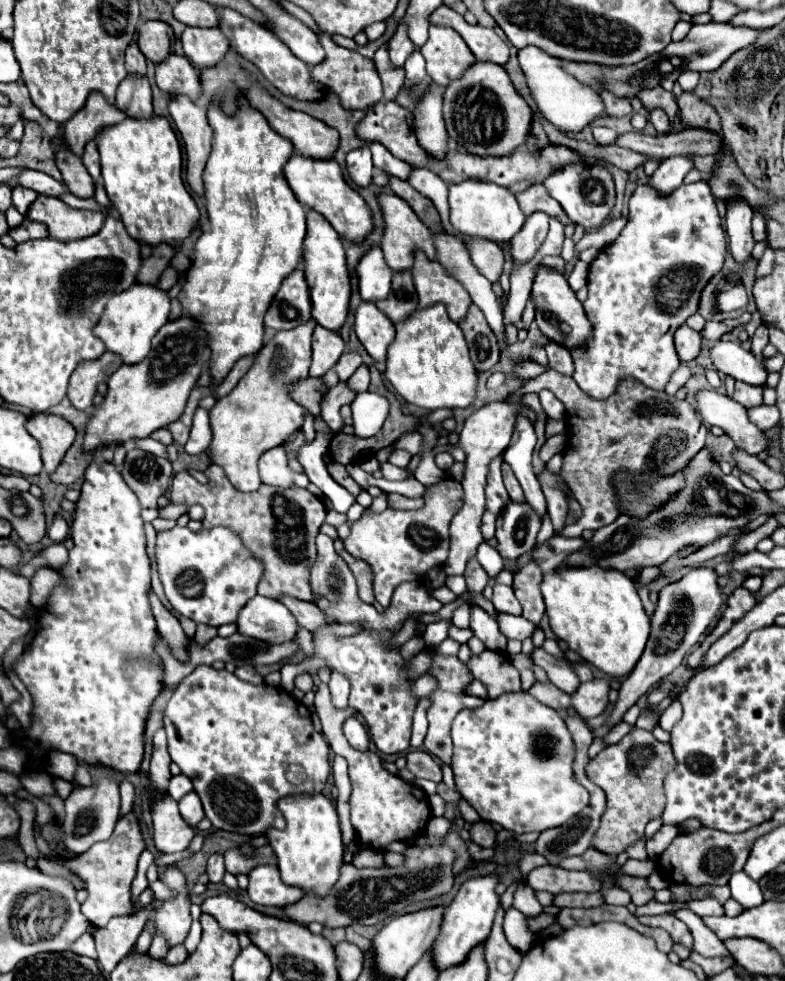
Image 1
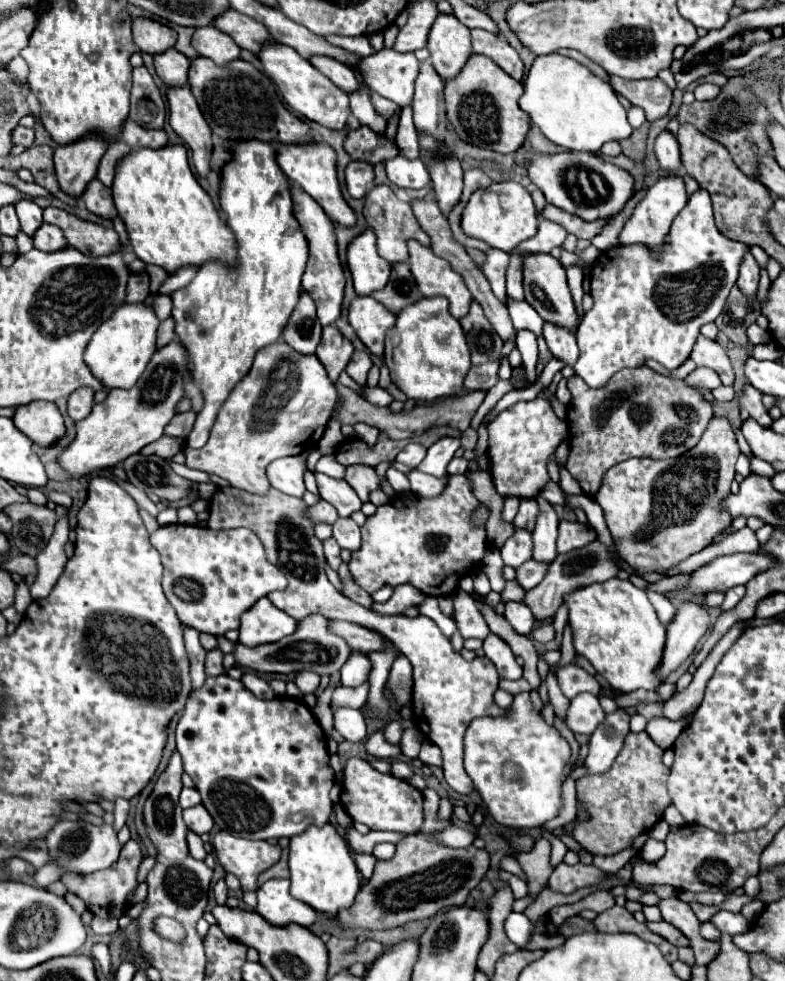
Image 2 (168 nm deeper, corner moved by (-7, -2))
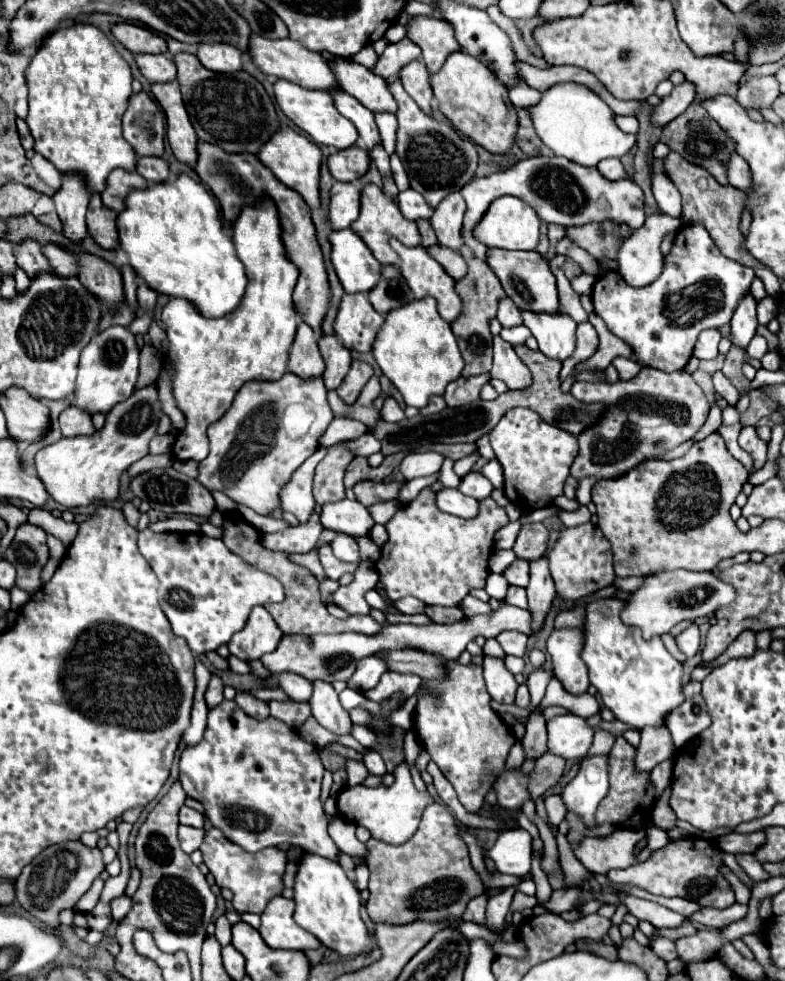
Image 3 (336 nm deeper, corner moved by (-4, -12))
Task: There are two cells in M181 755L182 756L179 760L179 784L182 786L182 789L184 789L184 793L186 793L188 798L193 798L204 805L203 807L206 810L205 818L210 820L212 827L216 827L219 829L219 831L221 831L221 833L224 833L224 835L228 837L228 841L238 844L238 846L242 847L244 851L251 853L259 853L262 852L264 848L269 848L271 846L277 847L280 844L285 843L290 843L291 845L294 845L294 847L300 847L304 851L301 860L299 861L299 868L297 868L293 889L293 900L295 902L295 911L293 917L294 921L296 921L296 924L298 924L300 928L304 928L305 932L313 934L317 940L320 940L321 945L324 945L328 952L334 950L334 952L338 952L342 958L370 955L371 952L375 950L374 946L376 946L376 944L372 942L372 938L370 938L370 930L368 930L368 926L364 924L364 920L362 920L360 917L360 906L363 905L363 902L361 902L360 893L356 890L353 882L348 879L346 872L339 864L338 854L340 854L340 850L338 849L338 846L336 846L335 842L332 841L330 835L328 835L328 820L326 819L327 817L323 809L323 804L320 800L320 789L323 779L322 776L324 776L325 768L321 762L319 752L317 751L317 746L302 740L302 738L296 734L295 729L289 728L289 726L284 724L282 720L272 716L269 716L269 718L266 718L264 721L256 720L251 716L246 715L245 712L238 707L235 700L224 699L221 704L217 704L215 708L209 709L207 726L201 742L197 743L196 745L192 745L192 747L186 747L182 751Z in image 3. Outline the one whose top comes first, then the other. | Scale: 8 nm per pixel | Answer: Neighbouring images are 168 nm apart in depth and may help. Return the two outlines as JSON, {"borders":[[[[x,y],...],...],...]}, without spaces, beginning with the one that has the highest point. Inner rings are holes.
{"borders":[[[[224,699],[221,704],[217,704],[215,708],[209,709],[207,716],[207,726],[205,728],[204,736],[201,742],[192,747],[186,747],[179,760],[180,763],[180,777],[179,784],[184,789],[184,793],[188,798],[193,798],[198,802],[201,802],[206,810],[205,818],[208,818],[212,823],[212,827],[216,827],[228,837],[228,841],[238,844],[244,851],[251,853],[262,852],[264,848],[271,846],[279,846],[280,844],[290,843],[294,847],[300,847],[305,853],[317,854],[327,860],[338,861],[338,854],[340,850],[336,846],[335,842],[332,841],[330,835],[328,835],[327,827],[328,820],[323,809],[323,804],[320,800],[320,789],[322,786],[322,776],[324,776],[324,765],[321,762],[317,746],[305,742],[296,734],[295,729],[289,728],[287,724],[284,724],[282,720],[269,716],[264,721],[256,720],[251,716],[245,714],[245,712],[238,707],[235,700]]],[[[303,853],[294,884],[294,921],[313,934],[328,952],[334,950],[342,958],[370,955],[376,944],[370,938],[370,930],[360,917],[363,905],[360,893],[338,861],[327,860],[317,854]]]]}

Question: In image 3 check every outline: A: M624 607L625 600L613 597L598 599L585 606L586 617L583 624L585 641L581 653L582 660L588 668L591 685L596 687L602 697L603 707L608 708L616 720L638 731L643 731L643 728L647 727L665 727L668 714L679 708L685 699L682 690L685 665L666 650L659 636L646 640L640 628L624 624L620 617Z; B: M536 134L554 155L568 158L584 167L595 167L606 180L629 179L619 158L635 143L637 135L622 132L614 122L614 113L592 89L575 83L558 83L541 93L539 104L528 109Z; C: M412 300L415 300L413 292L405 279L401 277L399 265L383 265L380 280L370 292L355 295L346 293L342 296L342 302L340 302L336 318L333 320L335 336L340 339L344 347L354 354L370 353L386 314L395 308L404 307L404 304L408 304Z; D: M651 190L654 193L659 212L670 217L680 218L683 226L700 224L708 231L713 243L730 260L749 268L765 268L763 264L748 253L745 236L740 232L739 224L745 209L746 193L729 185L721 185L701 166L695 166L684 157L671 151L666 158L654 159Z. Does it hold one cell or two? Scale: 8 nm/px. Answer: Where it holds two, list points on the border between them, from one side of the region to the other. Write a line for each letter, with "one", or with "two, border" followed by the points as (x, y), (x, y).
A: one
B: two, border (618, 158), (604, 158), (594, 166)
C: two, border (367, 293), (366, 297), (369, 303), (383, 317)
D: two, border (663, 159), (663, 172), (679, 193), (682, 212)

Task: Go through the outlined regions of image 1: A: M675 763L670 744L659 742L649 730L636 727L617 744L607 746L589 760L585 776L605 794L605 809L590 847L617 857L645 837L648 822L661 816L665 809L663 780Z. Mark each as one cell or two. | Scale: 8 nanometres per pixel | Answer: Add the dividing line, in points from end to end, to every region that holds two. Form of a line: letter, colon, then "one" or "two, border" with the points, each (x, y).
A: one

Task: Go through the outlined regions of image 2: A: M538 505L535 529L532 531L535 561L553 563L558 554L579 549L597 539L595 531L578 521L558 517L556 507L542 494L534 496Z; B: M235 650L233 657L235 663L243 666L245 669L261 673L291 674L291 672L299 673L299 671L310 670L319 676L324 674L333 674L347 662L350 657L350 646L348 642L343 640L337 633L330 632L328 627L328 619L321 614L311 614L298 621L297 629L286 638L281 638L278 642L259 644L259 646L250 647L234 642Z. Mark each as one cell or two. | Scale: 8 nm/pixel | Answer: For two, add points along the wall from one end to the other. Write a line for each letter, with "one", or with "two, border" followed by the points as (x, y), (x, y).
A: two, border (560, 519), (557, 522), (555, 541), (558, 553)
B: one

